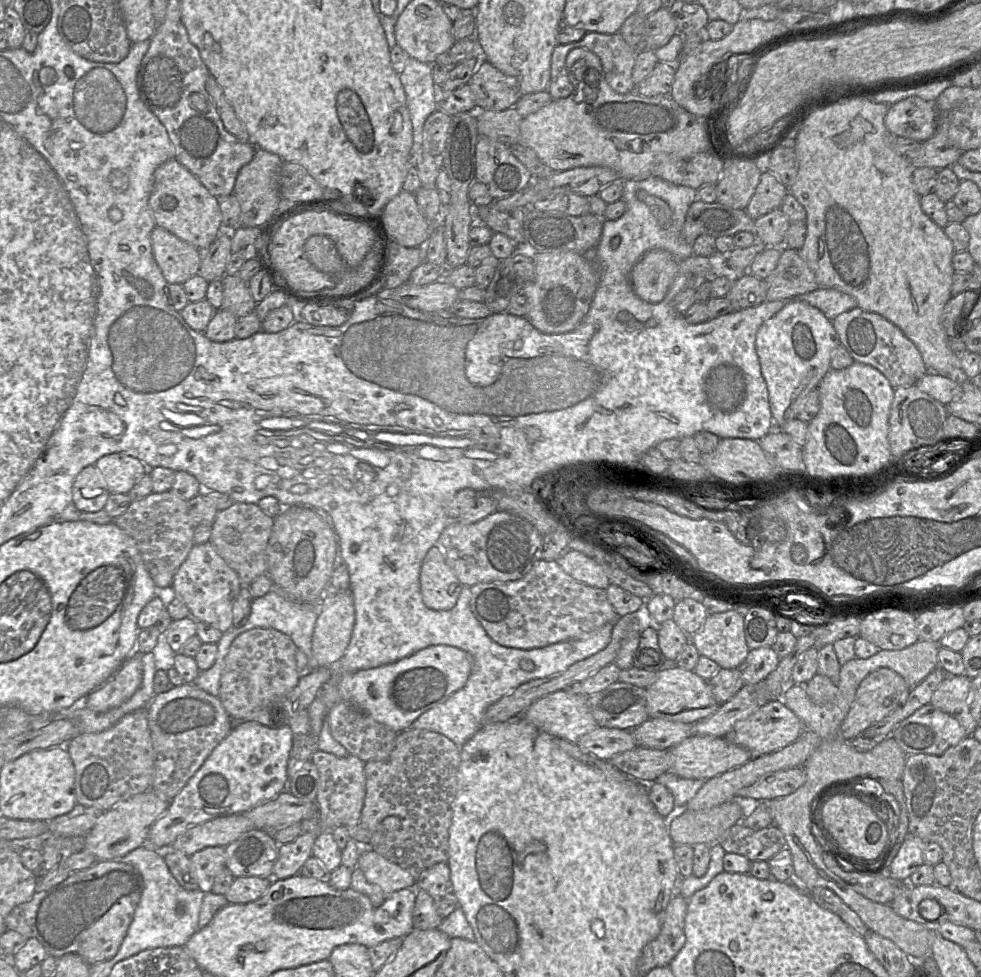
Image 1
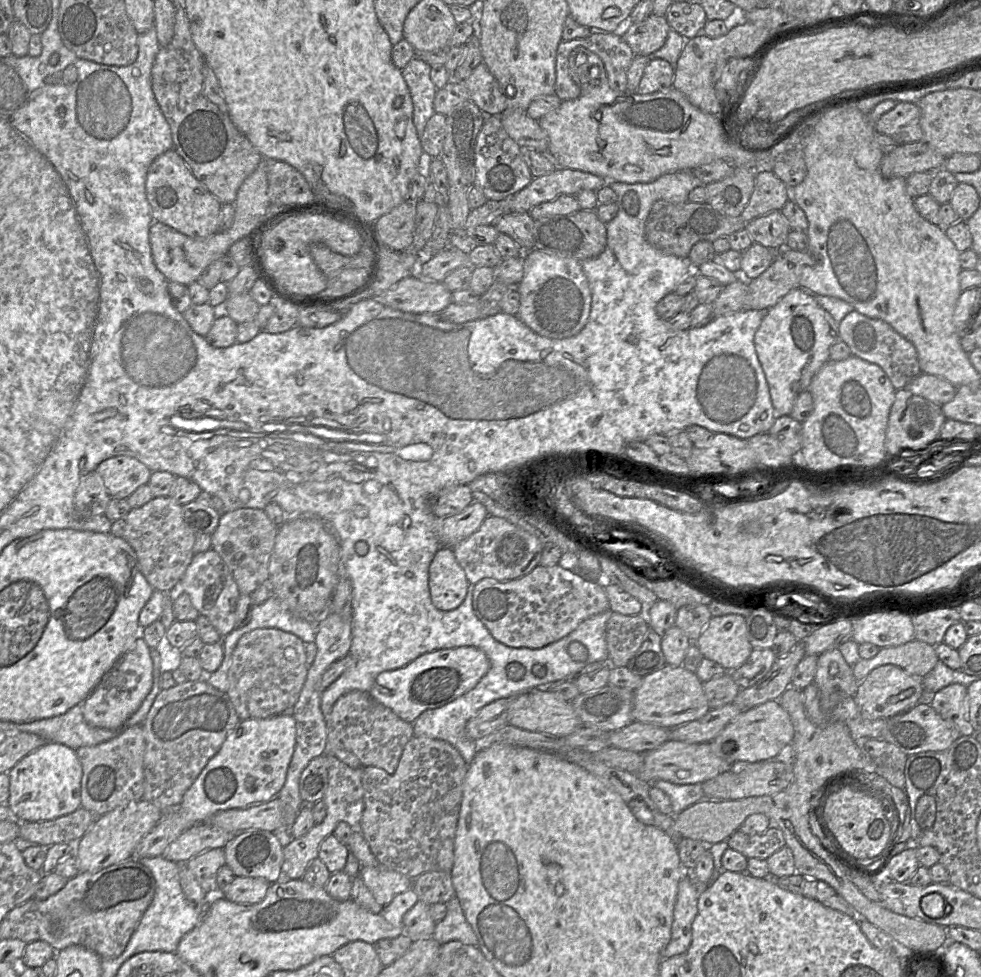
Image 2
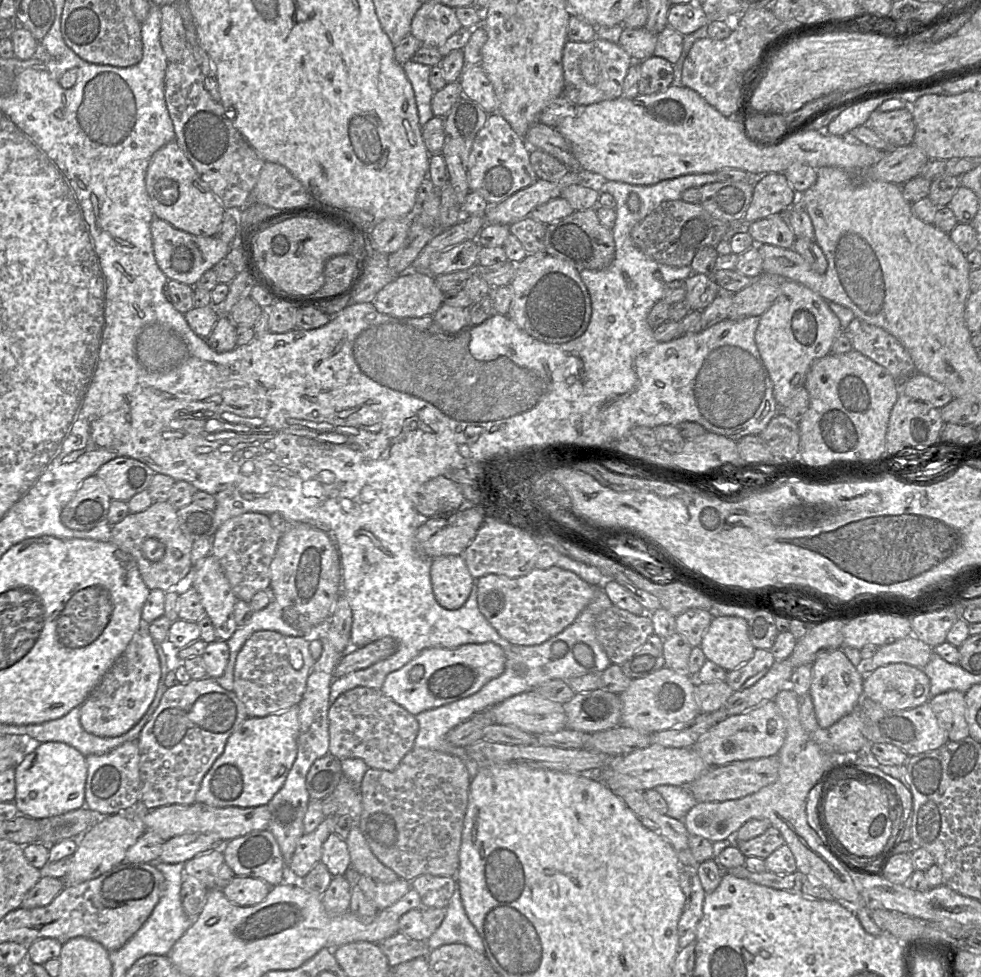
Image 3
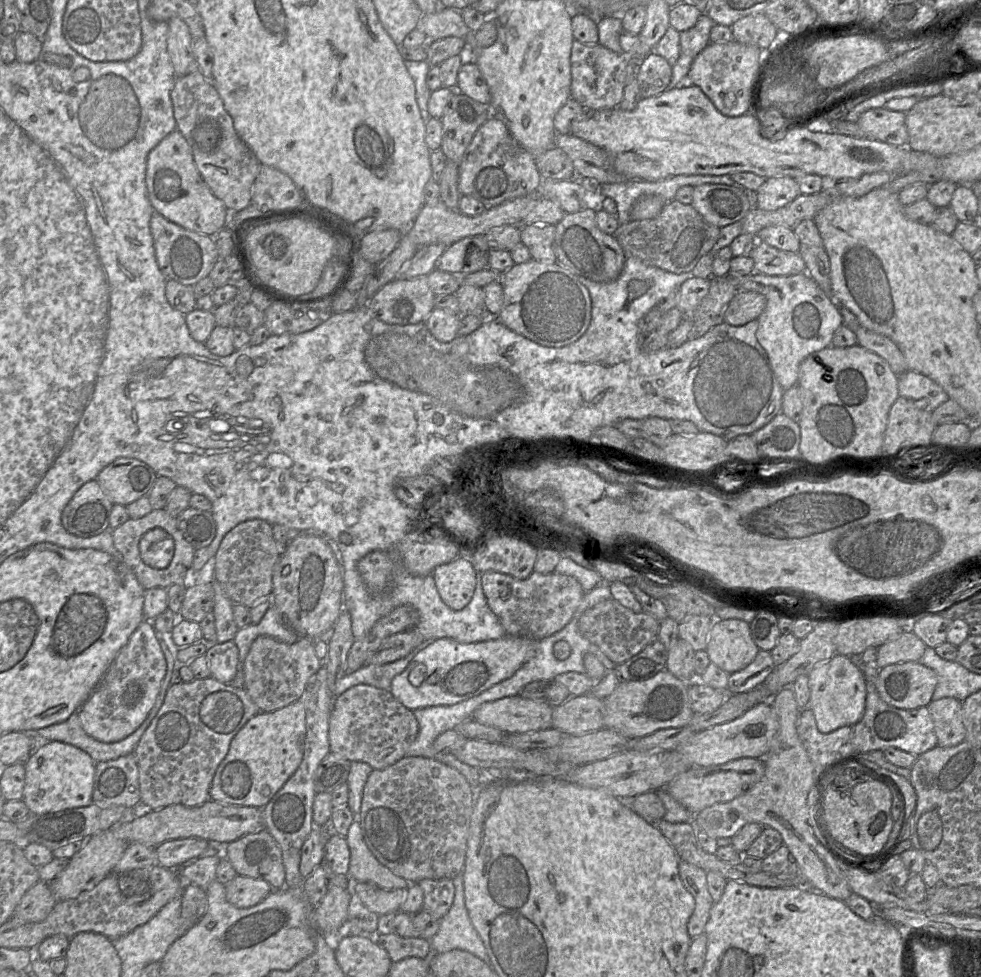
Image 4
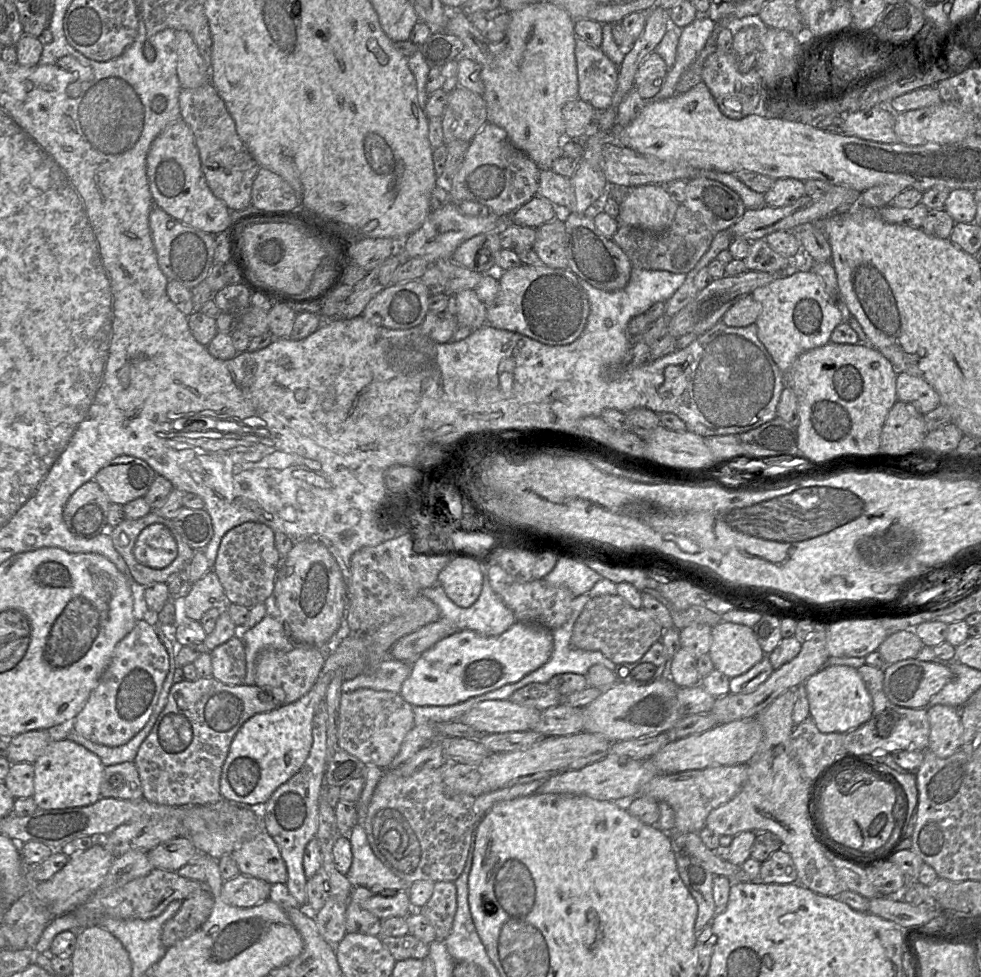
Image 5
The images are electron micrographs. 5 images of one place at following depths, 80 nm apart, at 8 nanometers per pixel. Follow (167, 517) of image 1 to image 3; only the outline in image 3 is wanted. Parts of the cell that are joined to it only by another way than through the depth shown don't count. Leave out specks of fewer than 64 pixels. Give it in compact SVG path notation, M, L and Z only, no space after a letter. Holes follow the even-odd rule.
M168 501L153 502L146 510L129 513L111 527L111 542L135 559L141 577L150 590L167 592L175 589L192 570L193 541L182 532L177 511Z

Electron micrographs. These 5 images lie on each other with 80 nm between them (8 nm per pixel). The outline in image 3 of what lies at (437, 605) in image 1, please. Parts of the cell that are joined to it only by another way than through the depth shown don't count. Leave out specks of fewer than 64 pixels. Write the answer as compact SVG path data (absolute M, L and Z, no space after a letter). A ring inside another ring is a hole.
M461 555L434 558L431 583L437 602L448 610L461 608L467 601L474 582Z

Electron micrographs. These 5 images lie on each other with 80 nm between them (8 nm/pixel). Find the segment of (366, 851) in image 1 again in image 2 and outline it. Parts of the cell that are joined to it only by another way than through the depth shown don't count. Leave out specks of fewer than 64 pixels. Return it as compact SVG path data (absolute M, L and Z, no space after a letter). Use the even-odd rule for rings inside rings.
M362 866L359 875L382 906L389 904L398 894L412 889L413 885L412 879L382 866Z

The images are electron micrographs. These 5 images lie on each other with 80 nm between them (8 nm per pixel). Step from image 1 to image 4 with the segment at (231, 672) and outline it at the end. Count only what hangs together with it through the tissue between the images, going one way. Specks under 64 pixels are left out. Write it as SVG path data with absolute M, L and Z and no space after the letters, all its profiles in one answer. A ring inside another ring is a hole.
M262 635L253 641L245 659L244 689L260 712L272 712L297 701L321 665L322 660L315 652L315 641L299 638L293 644L286 644Z

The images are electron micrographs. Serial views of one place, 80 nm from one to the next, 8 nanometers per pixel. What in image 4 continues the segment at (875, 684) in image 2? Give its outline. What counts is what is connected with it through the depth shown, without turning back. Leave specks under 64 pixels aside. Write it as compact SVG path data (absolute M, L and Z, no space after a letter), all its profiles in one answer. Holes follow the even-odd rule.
M901 662L879 670L876 688L889 705L900 709L928 707L937 685L935 671L920 662Z

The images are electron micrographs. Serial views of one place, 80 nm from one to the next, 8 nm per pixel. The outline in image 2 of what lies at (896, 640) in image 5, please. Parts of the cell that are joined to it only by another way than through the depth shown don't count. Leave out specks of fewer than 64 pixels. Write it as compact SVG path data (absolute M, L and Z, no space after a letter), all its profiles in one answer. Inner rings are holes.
M914 639L900 646L880 648L873 658L860 659L852 666L852 671L859 683L873 669L886 664L895 665L909 674L924 677L938 661L935 646Z

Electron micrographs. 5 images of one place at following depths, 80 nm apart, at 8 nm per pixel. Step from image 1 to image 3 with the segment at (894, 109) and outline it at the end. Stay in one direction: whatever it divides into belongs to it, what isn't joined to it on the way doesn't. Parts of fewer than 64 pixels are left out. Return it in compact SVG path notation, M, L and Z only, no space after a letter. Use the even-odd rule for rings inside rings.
M910 107L888 112L875 110L866 125L883 137L891 148L913 144L915 123Z

